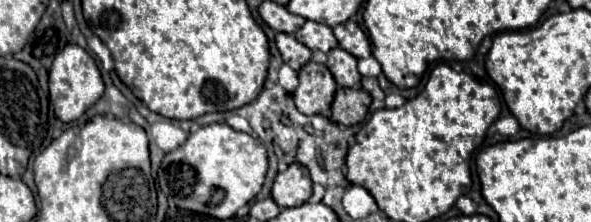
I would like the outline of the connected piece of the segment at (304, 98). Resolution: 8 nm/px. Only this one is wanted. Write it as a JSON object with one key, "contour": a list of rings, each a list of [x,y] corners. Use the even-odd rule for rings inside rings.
{"contour":[[[307,62],[299,70],[299,86],[293,92],[293,100],[303,114],[323,114],[331,108],[335,96],[335,80],[325,64]]]}

